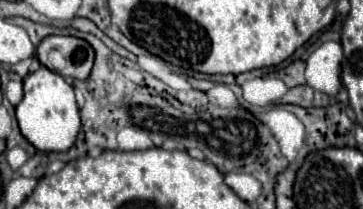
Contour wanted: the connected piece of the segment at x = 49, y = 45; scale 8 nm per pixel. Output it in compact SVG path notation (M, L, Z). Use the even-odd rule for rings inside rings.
M50 35L40 41L36 57L48 69L54 69L50 61L50 51L58 51L64 57L64 75L68 73L74 79L86 79L94 65L94 49L84 39L72 35Z

